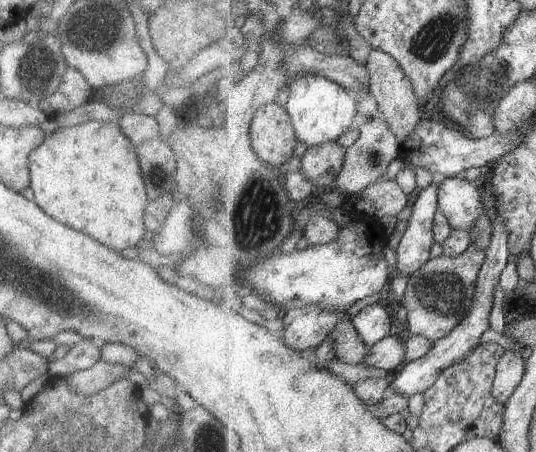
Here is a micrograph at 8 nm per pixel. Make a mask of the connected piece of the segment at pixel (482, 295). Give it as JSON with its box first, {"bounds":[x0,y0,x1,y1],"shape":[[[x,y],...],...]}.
{"bounds":[391,214,510,397],"shape":[[[497,214],[493,224],[493,236],[486,250],[484,266],[480,270],[472,307],[469,308],[468,314],[464,316],[464,319],[457,325],[457,328],[434,343],[433,348],[425,356],[406,362],[400,371],[395,372],[396,375],[391,387],[397,392],[408,397],[413,396],[413,394],[424,394],[424,392],[427,392],[437,382],[437,379],[446,368],[453,366],[459,360],[465,360],[475,350],[475,347],[480,344],[481,336],[491,328],[489,326],[489,312],[493,308],[493,294],[497,292],[497,289],[500,289],[499,278],[501,278],[505,266],[509,264],[510,257],[509,233],[506,229],[506,224],[499,214]]]}

